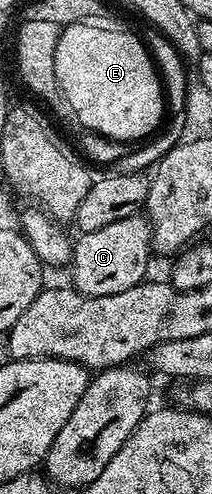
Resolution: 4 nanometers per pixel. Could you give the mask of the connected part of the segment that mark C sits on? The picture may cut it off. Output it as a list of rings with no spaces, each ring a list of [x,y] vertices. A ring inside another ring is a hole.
[[[144,215],[118,219],[118,223],[110,223],[110,227],[80,233],[72,246],[71,288],[87,297],[118,295],[149,276],[148,256],[153,253],[152,223]]]

